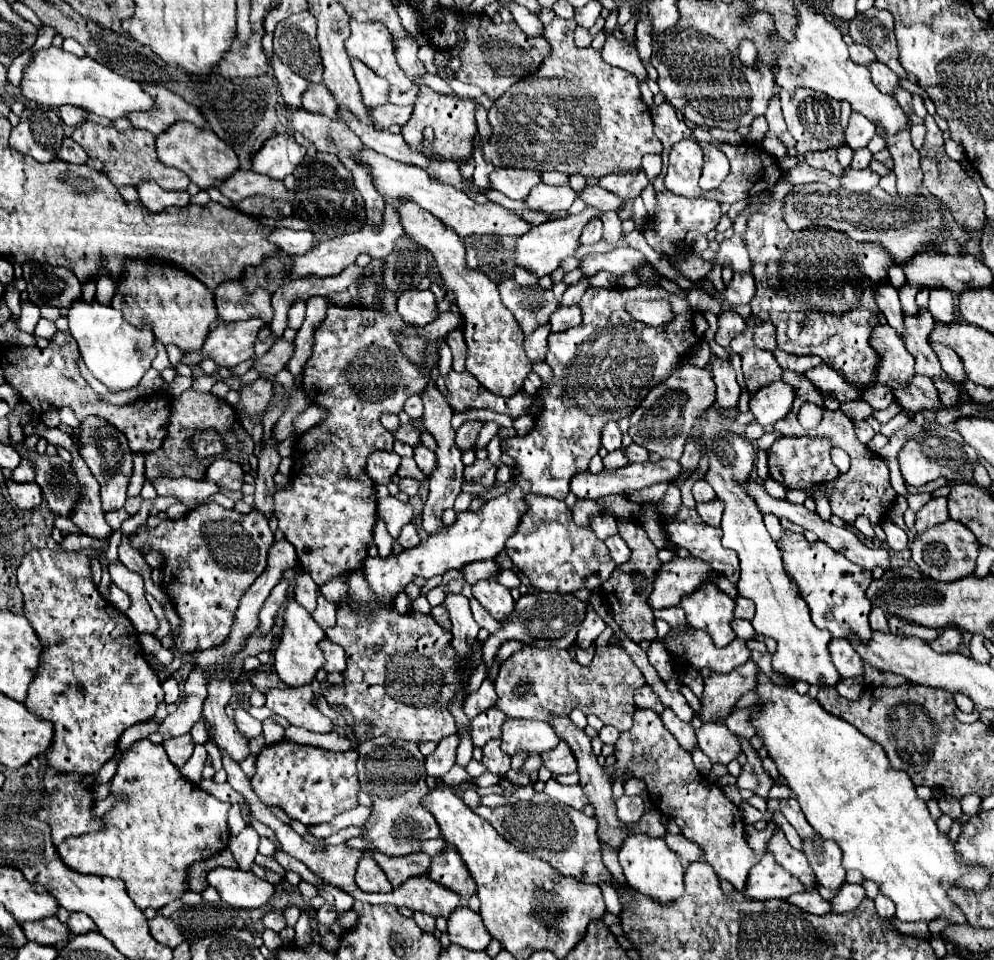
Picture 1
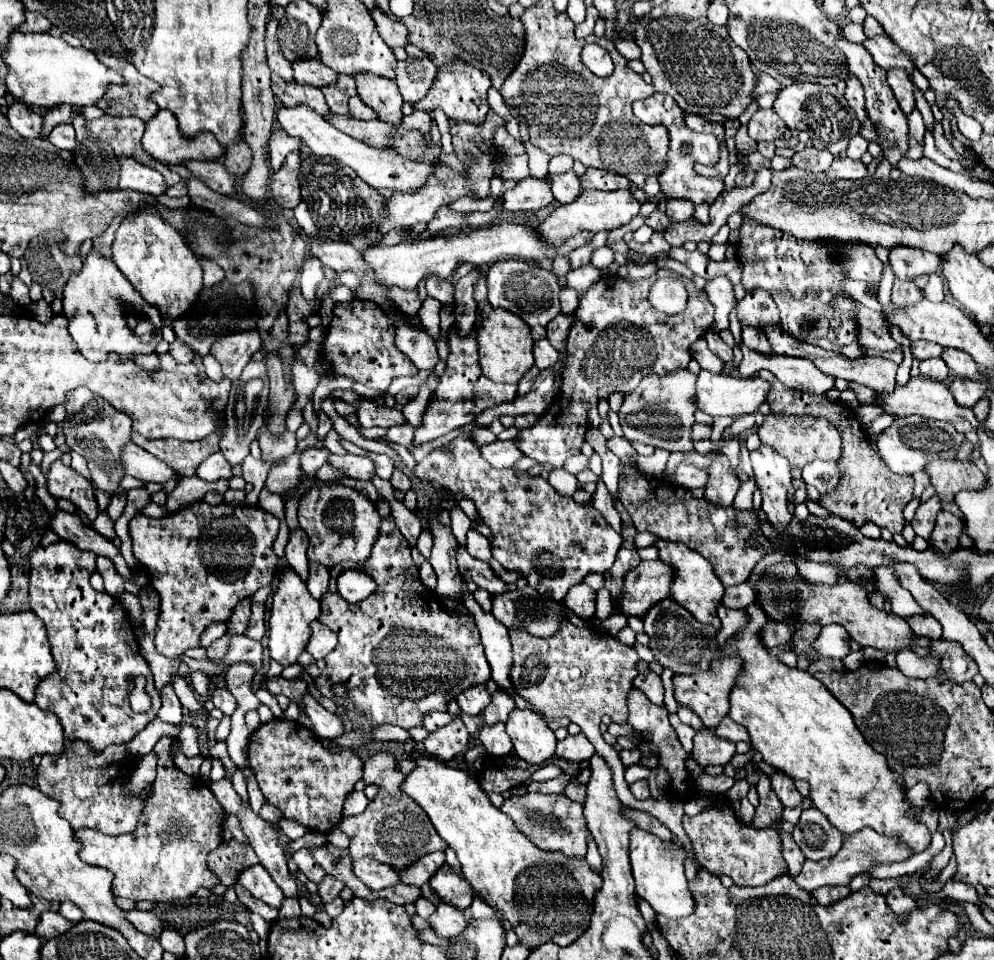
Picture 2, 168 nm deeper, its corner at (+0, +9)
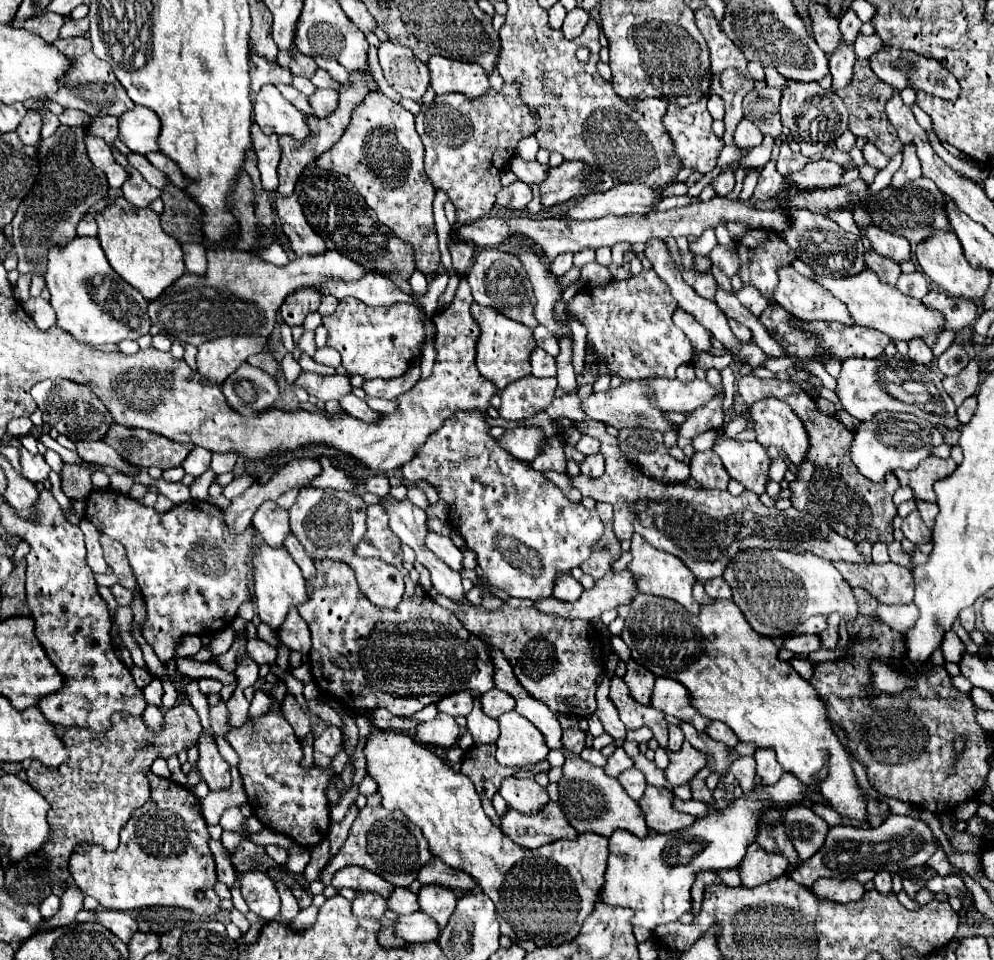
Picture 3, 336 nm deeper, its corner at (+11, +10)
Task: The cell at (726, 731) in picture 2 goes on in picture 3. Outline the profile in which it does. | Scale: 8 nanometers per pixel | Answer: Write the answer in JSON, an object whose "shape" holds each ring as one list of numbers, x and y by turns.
{"shape":[[712,721,712,723,708,725,706,733,708,733,712,739,716,739,716,741,720,741,720,743,728,745,728,747,734,747,734,745,738,743,738,739,736,739,734,731,732,731,728,725,720,723,720,721]]}

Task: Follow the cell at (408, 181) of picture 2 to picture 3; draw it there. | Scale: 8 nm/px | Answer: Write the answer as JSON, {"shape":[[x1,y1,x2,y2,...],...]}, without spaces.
{"shape":[[264,85,254,103,254,121,268,135,290,135,298,143,310,137,306,117,282,97,274,85]]}

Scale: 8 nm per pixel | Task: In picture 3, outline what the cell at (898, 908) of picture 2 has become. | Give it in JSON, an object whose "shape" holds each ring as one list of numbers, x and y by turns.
{"shape":[[880,871,880,875,876,875,876,879,874,879,874,885,876,885,878,893,888,895,892,891,892,875,888,871]]}

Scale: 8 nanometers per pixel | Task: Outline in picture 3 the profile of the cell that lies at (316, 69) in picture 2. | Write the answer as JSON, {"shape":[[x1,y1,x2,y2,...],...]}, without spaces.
{"shape":[[296,47,292,51,280,51,278,53,278,65,290,69,292,75,300,75,306,79,312,79,314,73,318,71,314,59,308,55,302,55]]}

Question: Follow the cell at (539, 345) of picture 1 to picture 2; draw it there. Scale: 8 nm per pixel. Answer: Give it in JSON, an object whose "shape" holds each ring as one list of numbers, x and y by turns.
{"shape":[[547,338,535,342,533,354,535,354,535,366,541,368,541,370,551,368,551,366,555,366,555,362,557,362,557,352,555,352,555,348,549,344]]}

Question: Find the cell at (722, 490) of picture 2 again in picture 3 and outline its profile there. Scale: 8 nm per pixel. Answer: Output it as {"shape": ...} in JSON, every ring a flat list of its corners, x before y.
{"shape":[[714,451,694,453,690,461,690,471,692,477,702,485,702,489,724,491,728,487,730,475]]}

